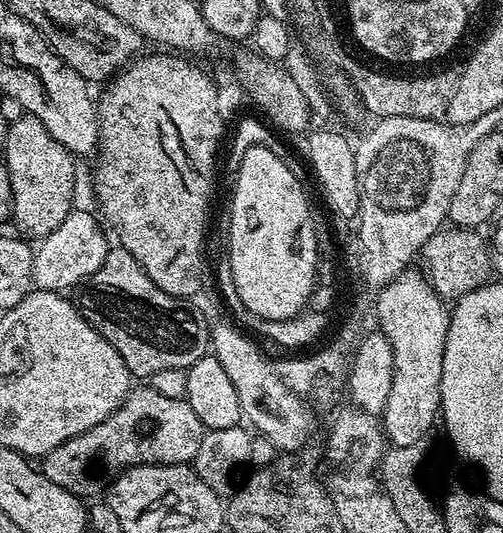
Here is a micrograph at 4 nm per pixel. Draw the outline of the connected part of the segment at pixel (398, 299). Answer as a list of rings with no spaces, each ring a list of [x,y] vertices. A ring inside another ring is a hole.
[[[408,268],[397,278],[391,279],[391,281],[376,291],[377,296],[377,314],[375,310],[375,322],[378,322],[380,333],[387,336],[387,340],[391,344],[391,352],[395,356],[395,368],[393,369],[393,379],[391,380],[391,393],[388,394],[387,400],[385,401],[385,408],[383,411],[383,429],[386,439],[393,446],[415,446],[422,441],[421,437],[432,428],[433,422],[438,421],[439,411],[441,408],[441,381],[443,380],[443,352],[445,351],[445,345],[447,344],[447,332],[449,331],[449,316],[451,313],[450,307],[447,305],[446,299],[440,298],[439,295],[433,291],[433,286],[430,284],[428,278],[425,277],[424,273],[418,272],[417,274],[413,271],[413,268]]]

